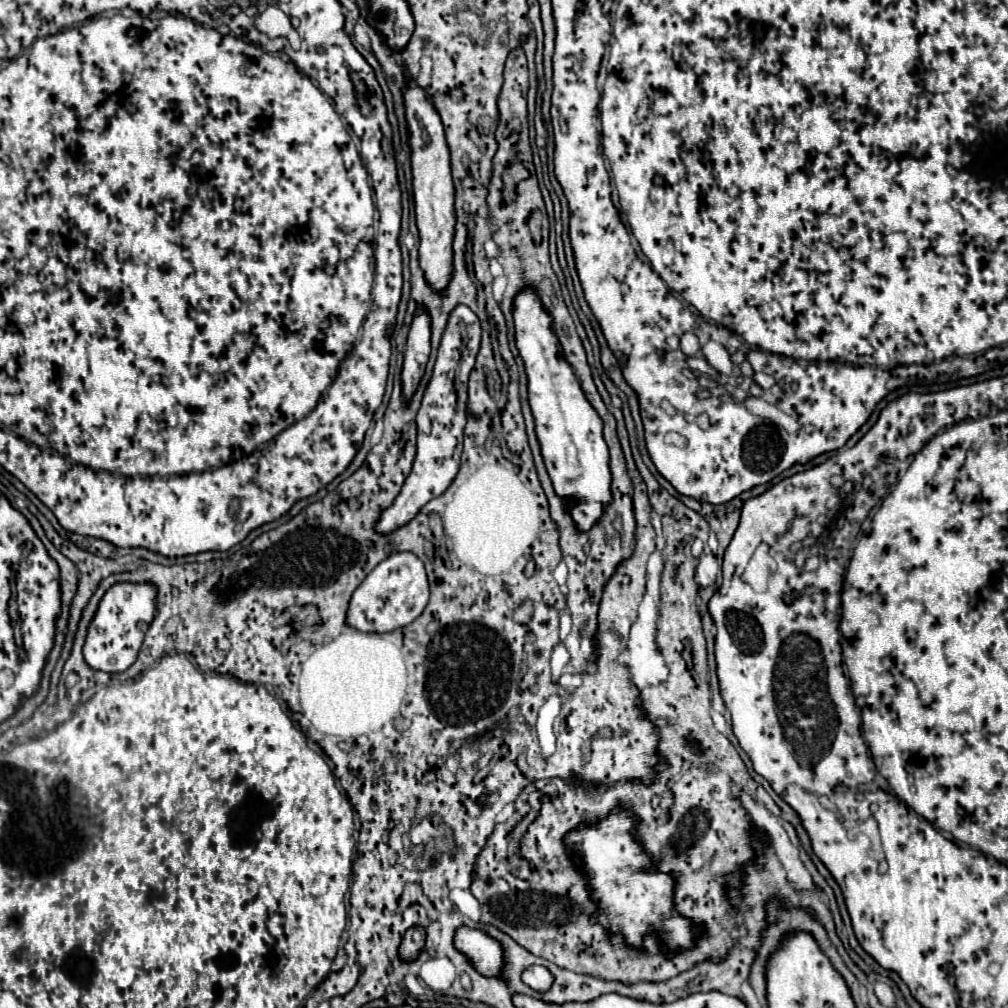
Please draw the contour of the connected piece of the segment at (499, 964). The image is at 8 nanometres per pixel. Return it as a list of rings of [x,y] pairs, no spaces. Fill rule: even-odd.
[[[461,926],[455,930],[453,944],[459,952],[463,952],[463,956],[467,956],[467,960],[471,960],[473,968],[481,976],[487,978],[487,974],[491,974],[491,976],[503,974],[505,950],[497,938],[491,938],[483,930]]]

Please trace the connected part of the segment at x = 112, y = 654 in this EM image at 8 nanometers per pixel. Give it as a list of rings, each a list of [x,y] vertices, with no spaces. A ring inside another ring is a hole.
[[[117,582],[101,598],[93,620],[87,626],[83,656],[89,668],[109,674],[125,672],[137,658],[145,628],[157,616],[157,588],[151,582]]]

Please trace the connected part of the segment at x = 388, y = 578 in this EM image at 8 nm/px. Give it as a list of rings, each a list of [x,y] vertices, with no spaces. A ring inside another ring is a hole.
[[[397,552],[385,558],[353,592],[345,624],[361,632],[393,632],[411,624],[427,606],[429,584],[423,562],[413,552]]]

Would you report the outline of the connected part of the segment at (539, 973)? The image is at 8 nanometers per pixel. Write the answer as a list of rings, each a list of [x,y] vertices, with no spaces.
[[[529,966],[529,968],[523,972],[521,978],[523,978],[523,982],[525,982],[529,988],[533,988],[533,990],[537,990],[537,992],[549,990],[549,988],[551,988],[551,982],[553,982],[551,972],[549,972],[547,968],[543,968],[543,966]]]

